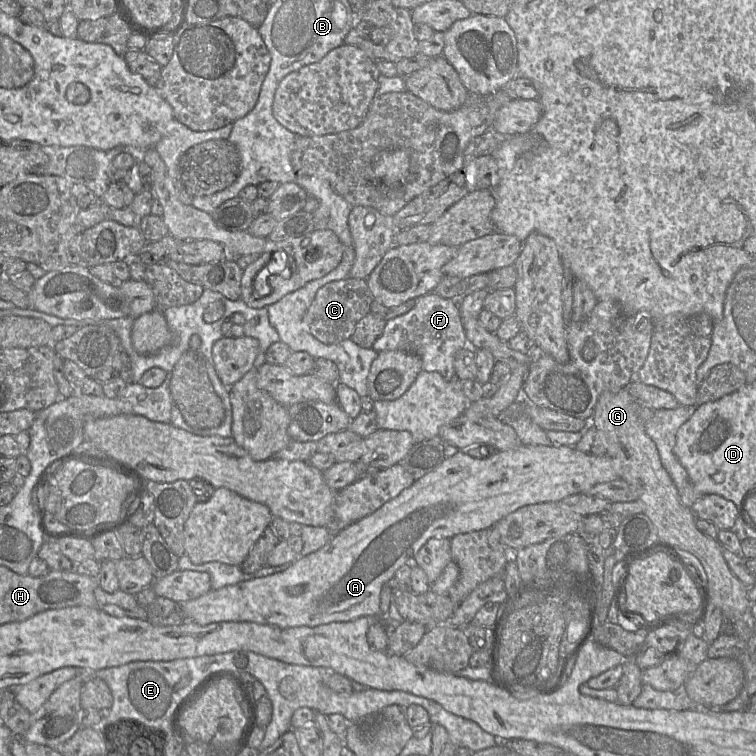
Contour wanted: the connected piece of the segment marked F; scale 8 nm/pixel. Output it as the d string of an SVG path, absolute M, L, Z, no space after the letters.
M430 292L417 298L415 306L407 313L386 321L382 335L372 349L382 351L401 350L417 354L422 359L422 370L439 372L447 381L456 377L455 355L468 346L457 301Z

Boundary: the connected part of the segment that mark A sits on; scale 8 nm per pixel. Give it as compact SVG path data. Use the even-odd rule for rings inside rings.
M525 445L493 455L473 458L457 447L449 446L449 456L435 470L404 489L374 513L352 523L335 535L319 550L297 559L284 571L211 589L206 594L180 604L185 619L205 626L217 622L255 622L281 629L316 627L332 622L348 622L360 617L381 617L380 593L386 582L405 564L411 564L414 555L431 538L450 539L458 534L491 528L517 509L538 503L559 502L564 498L585 493L593 486L619 479L616 464L608 456L594 456L561 445ZM303 586L303 592L291 595L289 587Z

